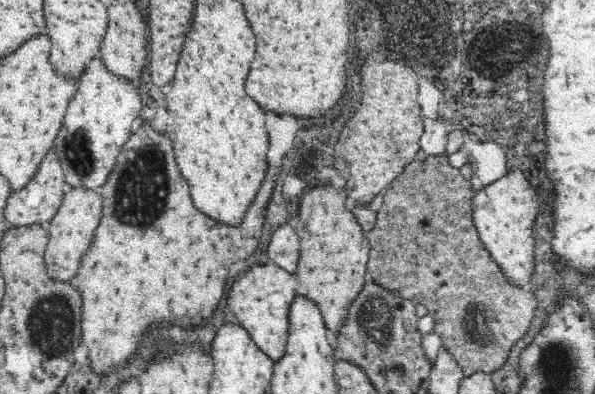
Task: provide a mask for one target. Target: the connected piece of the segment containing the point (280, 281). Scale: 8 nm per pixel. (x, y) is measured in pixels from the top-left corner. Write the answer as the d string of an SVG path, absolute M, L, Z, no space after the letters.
M273 262L253 264L231 284L227 294L228 309L235 314L239 324L247 329L253 341L273 361L284 355L288 337L288 317L291 300L295 294L295 274L285 272Z

